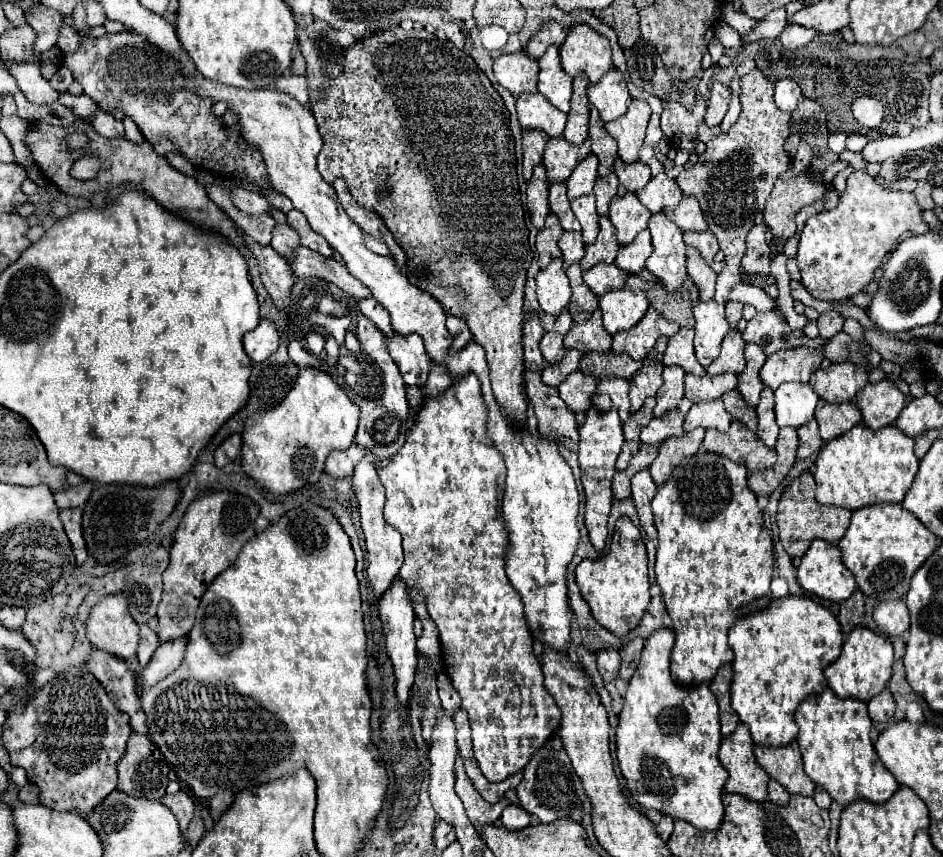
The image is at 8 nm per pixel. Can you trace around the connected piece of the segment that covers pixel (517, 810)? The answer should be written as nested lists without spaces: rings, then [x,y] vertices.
[[[507,806],[501,814],[501,824],[509,830],[521,830],[531,824],[531,814],[525,812],[521,806]]]

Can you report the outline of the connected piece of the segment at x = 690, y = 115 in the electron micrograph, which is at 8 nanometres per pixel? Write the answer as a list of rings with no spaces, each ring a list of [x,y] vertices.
[[[697,98],[697,108],[687,110],[677,102],[669,102],[661,114],[661,130],[673,148],[695,152],[697,146],[697,126],[705,116],[705,100]]]

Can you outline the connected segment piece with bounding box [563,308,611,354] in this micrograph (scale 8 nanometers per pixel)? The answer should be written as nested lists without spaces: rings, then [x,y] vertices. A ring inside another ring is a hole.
[[[597,308],[593,316],[583,322],[575,324],[571,332],[565,336],[563,346],[567,350],[579,350],[579,352],[607,352],[611,350],[611,334],[603,328],[601,322],[601,310]]]

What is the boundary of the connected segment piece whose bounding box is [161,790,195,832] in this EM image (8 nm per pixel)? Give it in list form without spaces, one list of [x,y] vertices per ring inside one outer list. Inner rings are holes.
[[[177,792],[177,794],[165,794],[163,798],[161,798],[161,802],[167,806],[167,808],[171,808],[171,812],[177,816],[177,820],[179,820],[179,826],[181,826],[181,830],[185,832],[187,830],[187,826],[189,826],[189,822],[191,822],[191,818],[193,818],[193,810],[195,810],[195,804],[193,804],[193,800],[185,794],[185,792]]]

